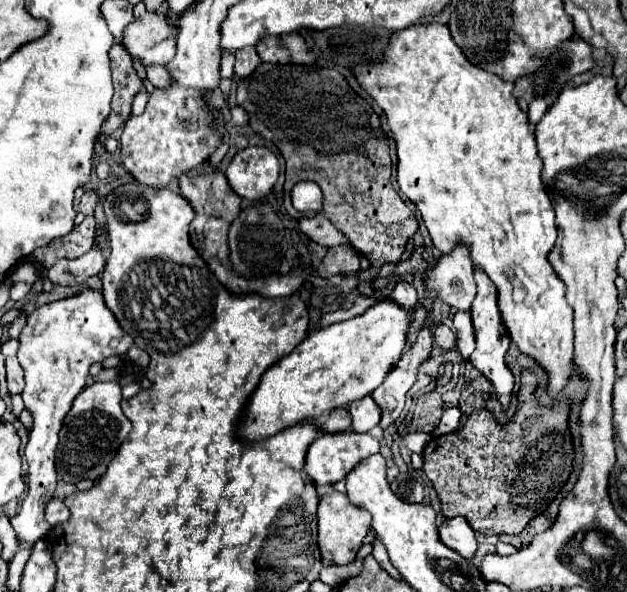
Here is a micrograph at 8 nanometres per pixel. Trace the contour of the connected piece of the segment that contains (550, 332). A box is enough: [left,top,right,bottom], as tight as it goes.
[355,23,573,399]

